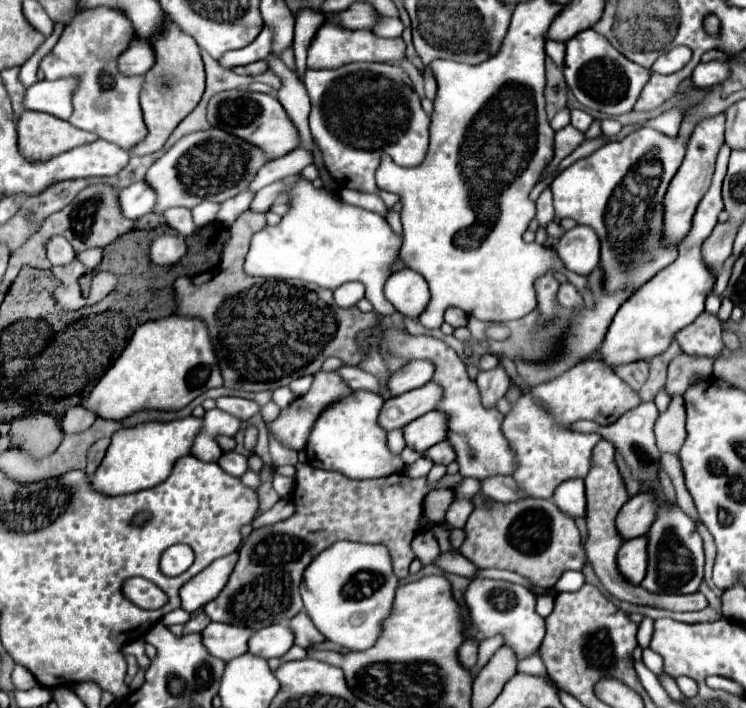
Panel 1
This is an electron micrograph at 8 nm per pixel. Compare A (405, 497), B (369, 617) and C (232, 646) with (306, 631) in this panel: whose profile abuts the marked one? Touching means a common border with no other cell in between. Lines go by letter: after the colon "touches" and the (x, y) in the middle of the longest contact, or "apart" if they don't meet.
A: touches (294, 615)
B: touches (315, 625)
C: apart

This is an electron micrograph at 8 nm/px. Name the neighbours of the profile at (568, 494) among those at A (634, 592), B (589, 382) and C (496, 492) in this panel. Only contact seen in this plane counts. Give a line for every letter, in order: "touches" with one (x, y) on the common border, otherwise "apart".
A: touches (585, 497)
B: touches (564, 481)
C: apart

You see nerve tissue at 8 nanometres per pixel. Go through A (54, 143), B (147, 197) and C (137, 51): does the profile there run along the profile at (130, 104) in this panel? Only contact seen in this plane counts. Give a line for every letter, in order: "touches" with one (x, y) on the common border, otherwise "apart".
A: touches (79, 127)
B: apart
C: touches (119, 58)

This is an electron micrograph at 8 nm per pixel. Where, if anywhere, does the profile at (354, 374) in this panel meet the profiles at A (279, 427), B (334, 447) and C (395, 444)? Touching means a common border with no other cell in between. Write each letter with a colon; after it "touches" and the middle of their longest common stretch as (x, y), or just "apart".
A: touches (343, 380)
B: touches (365, 389)
C: apart

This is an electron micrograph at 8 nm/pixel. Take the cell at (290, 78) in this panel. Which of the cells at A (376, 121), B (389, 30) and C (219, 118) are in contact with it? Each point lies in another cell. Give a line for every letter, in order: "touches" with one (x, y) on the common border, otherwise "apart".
A: touches (310, 110)
B: apart
C: touches (289, 118)

